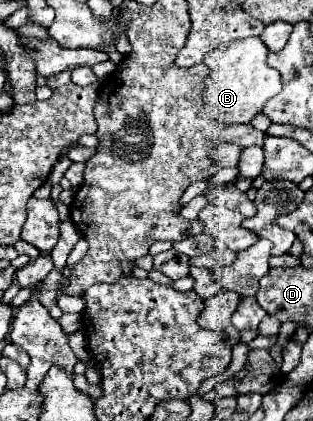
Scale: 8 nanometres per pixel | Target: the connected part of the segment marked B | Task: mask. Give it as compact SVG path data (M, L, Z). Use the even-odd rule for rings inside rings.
M259 37L223 43L211 51L205 59L209 75L203 93L205 107L201 111L201 117L223 119L225 123L249 123L263 109L265 101L281 91L281 79L277 75L277 69L269 67L267 55L269 49Z

